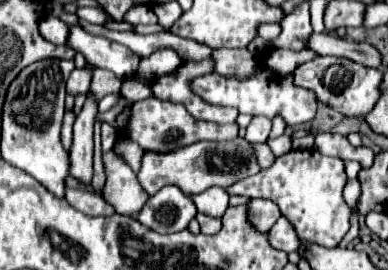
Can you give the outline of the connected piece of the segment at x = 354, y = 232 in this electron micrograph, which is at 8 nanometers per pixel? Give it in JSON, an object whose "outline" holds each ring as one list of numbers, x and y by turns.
{"outline":[[352,208,352,218,351,218,351,227,350,230,348,231,348,234,342,238,342,242,338,244,340,248,346,248,348,246,348,242,352,242,354,238,358,237,359,234,359,222,358,222,358,211,356,208]]}

